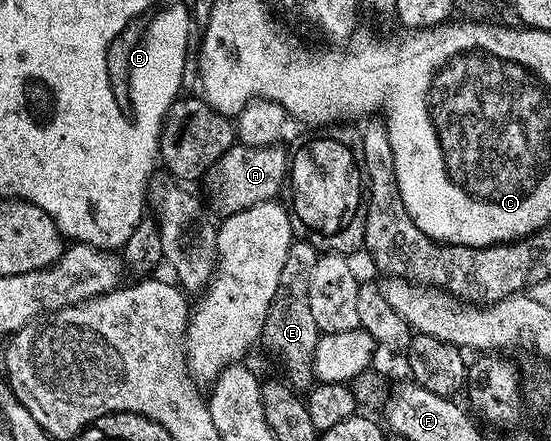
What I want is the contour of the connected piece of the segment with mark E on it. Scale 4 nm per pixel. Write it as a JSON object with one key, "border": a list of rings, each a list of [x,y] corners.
{"border":[[[309,240],[292,241],[289,256],[281,267],[281,277],[277,283],[277,296],[269,308],[269,316],[263,325],[262,341],[279,357],[283,365],[286,381],[296,391],[306,392],[316,381],[314,374],[314,352],[320,338],[317,320],[309,308],[309,279],[313,276],[313,264],[317,264],[320,252]]]}

